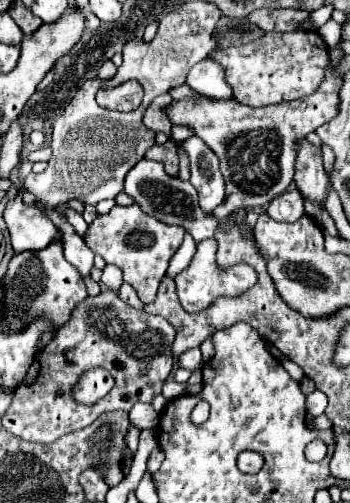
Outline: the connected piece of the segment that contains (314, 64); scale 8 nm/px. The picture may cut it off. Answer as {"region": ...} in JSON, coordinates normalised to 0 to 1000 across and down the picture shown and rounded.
{"region":[[[903,62],[760,66],[726,85],[617,97],[600,109],[646,137],[646,161],[669,177],[669,197],[709,213],[886,189],[920,165],[926,133],[937,129],[937,93]]]}

